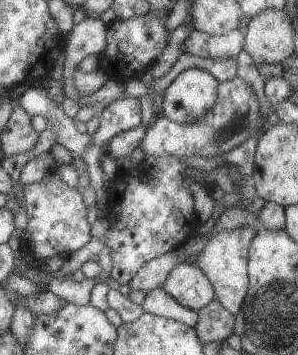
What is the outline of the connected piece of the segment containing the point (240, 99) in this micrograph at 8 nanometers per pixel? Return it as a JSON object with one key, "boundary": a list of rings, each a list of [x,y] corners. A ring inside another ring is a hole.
{"boundary":[[[235,76],[232,79],[218,82],[215,104],[201,119],[188,125],[180,125],[167,117],[155,118],[145,129],[138,148],[142,150],[144,156],[160,157],[167,154],[178,158],[181,156],[209,158],[234,149],[245,142],[249,136],[253,136],[261,127],[263,127],[263,120],[252,86],[241,77]]]}

